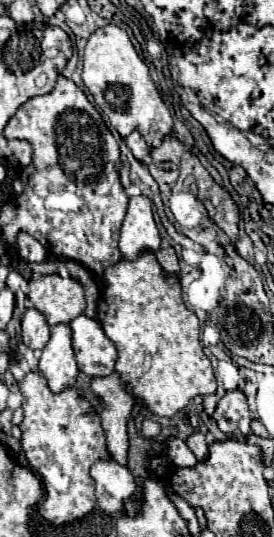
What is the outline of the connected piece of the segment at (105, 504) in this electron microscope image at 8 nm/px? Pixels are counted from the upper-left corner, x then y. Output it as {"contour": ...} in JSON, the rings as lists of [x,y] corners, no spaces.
{"contour":[[[97,461],[91,467],[95,479],[95,496],[99,509],[105,513],[123,513],[127,499],[135,495],[135,479],[131,471],[117,461]]]}

